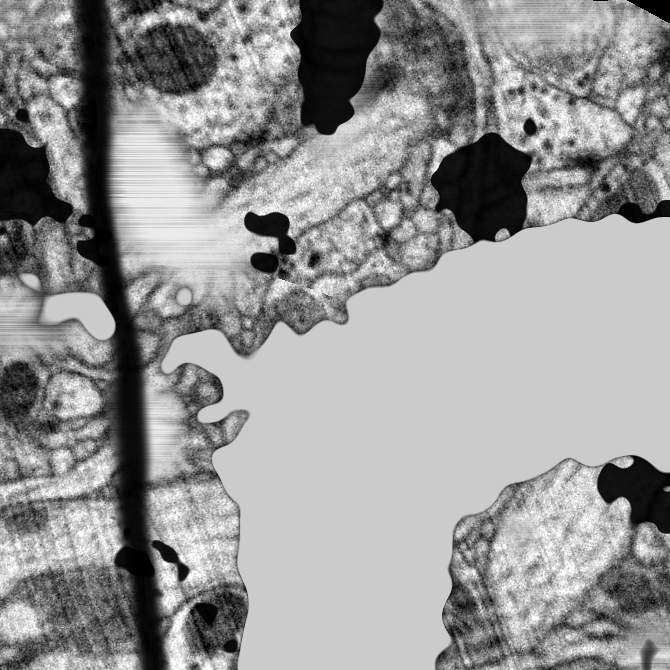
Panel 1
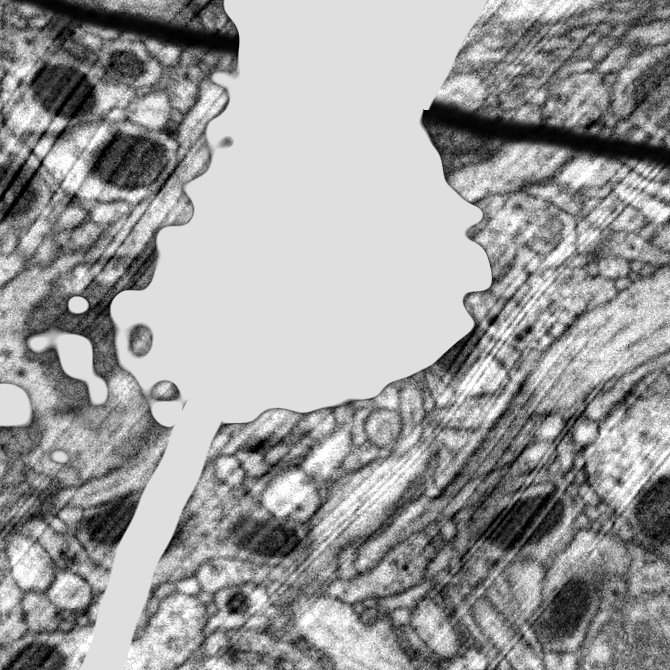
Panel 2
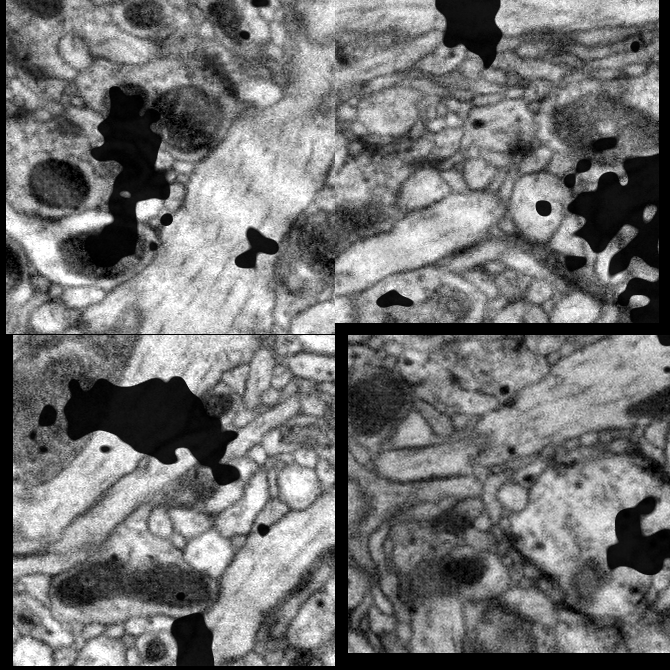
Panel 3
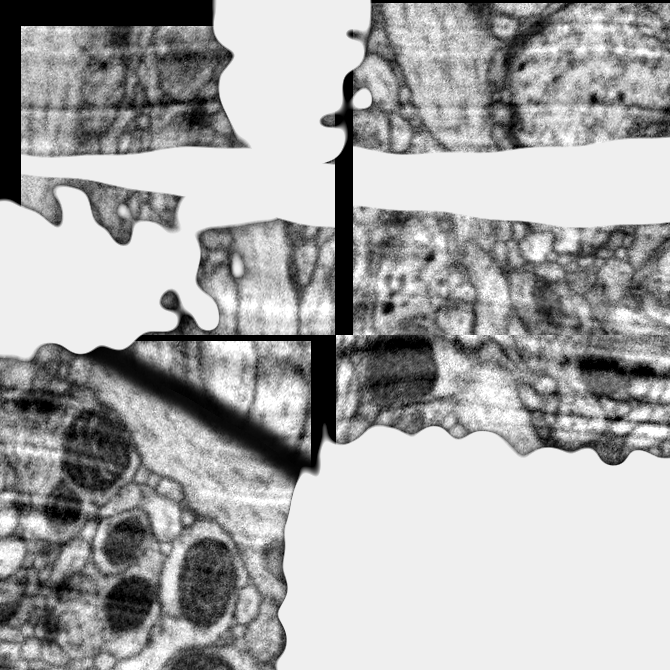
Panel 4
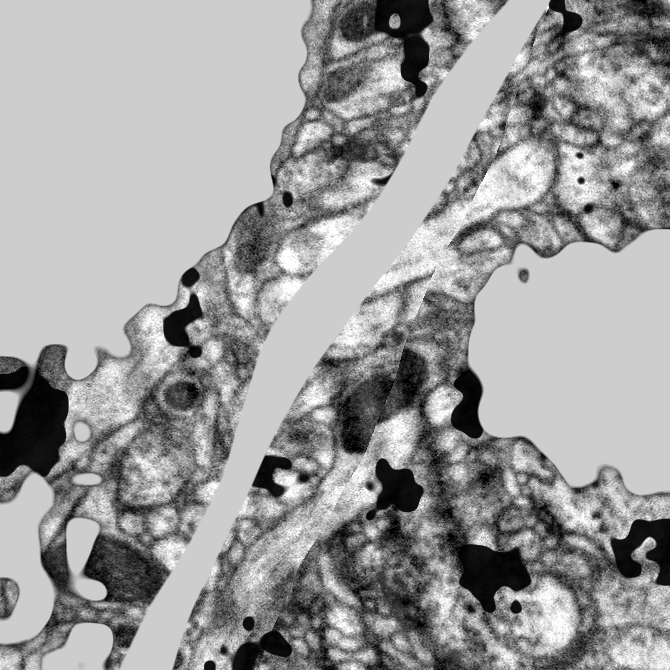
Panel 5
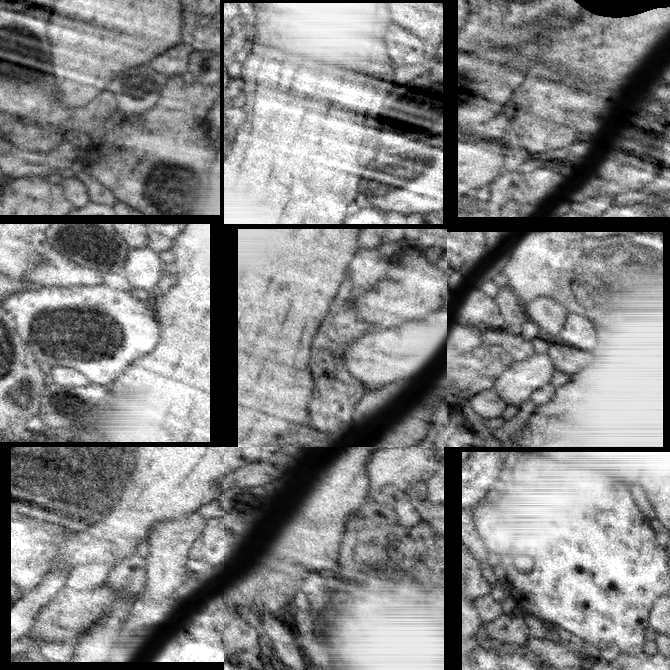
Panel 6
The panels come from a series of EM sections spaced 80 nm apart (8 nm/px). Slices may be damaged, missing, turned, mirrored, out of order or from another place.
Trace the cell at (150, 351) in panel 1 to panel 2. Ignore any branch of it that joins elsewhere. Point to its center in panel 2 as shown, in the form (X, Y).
(411, 411)

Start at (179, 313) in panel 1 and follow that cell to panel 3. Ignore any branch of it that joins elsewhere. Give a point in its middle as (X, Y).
(413, 433)

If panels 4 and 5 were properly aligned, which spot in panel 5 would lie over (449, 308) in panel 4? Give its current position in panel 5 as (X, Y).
(447, 398)

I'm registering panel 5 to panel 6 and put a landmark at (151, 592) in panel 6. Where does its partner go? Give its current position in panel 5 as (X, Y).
(82, 501)

